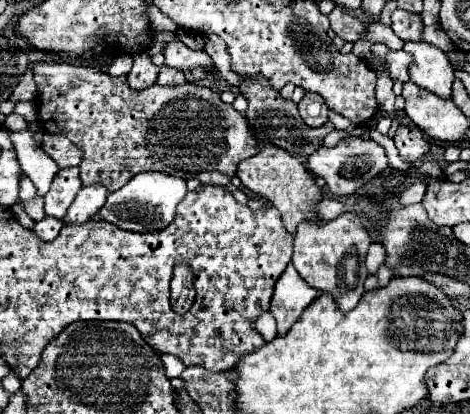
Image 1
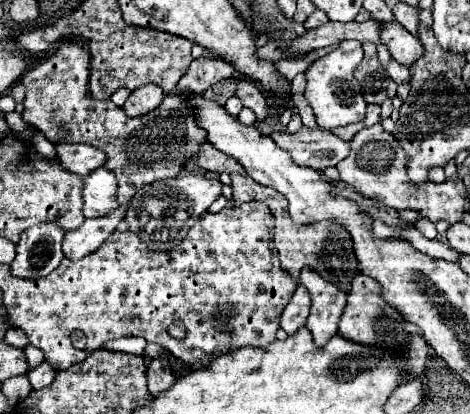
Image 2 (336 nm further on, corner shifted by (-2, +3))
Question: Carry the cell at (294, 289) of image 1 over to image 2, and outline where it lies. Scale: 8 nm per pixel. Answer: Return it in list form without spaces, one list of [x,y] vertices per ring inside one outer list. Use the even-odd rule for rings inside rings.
[[[299,284],[295,294],[291,296],[287,308],[283,310],[283,316],[281,316],[281,328],[289,336],[305,326],[305,320],[309,316],[309,306],[311,306],[309,292],[307,292],[307,288],[303,284]]]

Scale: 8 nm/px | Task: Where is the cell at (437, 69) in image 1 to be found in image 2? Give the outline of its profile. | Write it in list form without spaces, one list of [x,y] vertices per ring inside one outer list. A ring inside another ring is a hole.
[[[381,22],[381,44],[387,46],[389,54],[403,66],[411,66],[421,54],[423,46],[421,42],[411,36],[399,22]]]

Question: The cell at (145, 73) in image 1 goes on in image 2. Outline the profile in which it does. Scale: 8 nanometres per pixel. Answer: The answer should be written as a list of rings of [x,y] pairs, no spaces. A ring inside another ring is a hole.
[[[145,84],[143,88],[137,88],[135,92],[131,92],[131,96],[127,98],[125,106],[123,106],[123,112],[131,118],[137,118],[137,116],[143,116],[151,110],[155,110],[161,102],[163,102],[163,90],[155,84]]]

